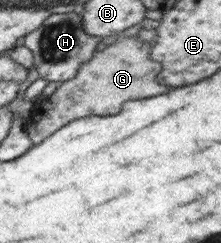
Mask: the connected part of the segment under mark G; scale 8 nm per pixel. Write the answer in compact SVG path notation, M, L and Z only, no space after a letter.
M119 36L105 49L95 51L93 56L80 66L75 77L62 82L50 97L34 106L33 114L26 123L26 131L33 144L41 144L41 141L56 130L77 118L95 114L117 114L127 100L163 94L167 88L159 80L163 67L152 58L151 45L152 42L143 41L139 36Z

